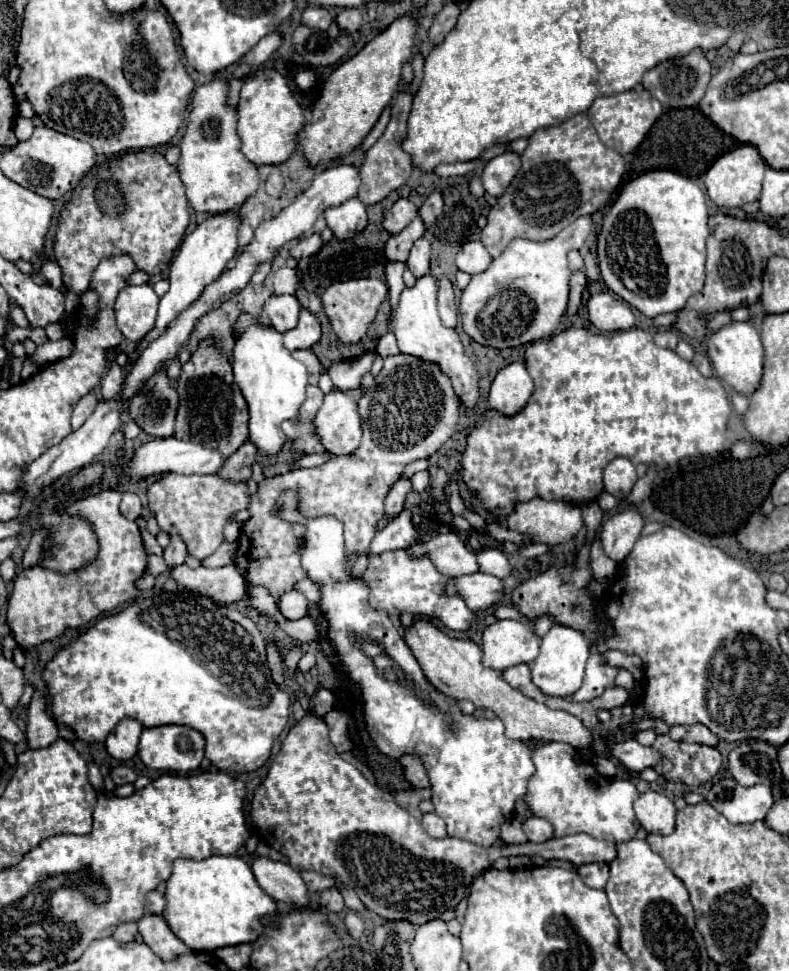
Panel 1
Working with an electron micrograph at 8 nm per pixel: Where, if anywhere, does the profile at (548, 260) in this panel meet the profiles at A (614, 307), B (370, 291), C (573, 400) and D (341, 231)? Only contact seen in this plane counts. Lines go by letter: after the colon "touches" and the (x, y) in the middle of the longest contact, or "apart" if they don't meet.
A: apart
B: apart
C: touches (540, 339)
D: apart

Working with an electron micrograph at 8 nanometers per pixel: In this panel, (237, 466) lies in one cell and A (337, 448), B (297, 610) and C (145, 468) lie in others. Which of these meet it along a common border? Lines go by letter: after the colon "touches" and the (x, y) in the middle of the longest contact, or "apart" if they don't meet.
A: apart
B: apart
C: touches (222, 466)

